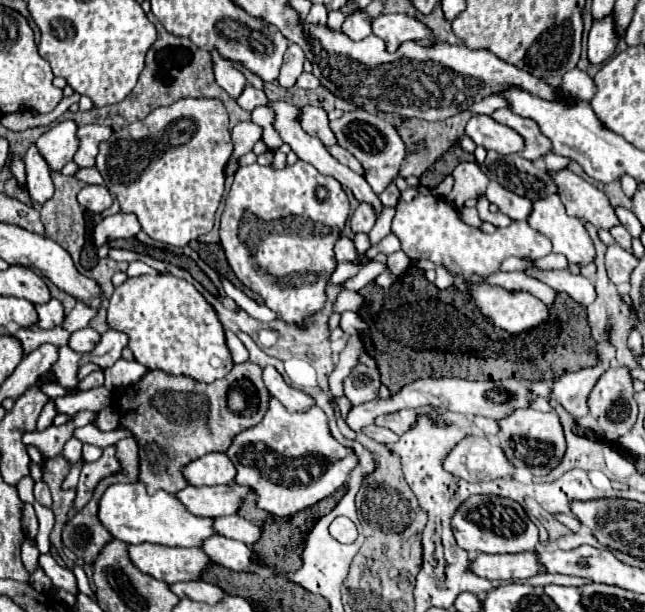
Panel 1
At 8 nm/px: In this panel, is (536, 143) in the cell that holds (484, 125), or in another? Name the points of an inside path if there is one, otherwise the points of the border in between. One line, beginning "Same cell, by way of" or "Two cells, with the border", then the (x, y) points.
Two cells, with the border (491, 115), (493, 120), (509, 126), (509, 128), (516, 130), (523, 137), (525, 149), (520, 153)

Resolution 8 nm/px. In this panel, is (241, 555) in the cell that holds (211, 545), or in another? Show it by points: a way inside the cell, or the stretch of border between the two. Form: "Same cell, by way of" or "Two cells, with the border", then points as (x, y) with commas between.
Same cell, by way of (226, 559)

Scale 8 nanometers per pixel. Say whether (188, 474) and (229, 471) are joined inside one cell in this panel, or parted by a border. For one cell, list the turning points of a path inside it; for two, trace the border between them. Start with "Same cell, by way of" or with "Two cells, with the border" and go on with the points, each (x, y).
Same cell, by way of (208, 471)

